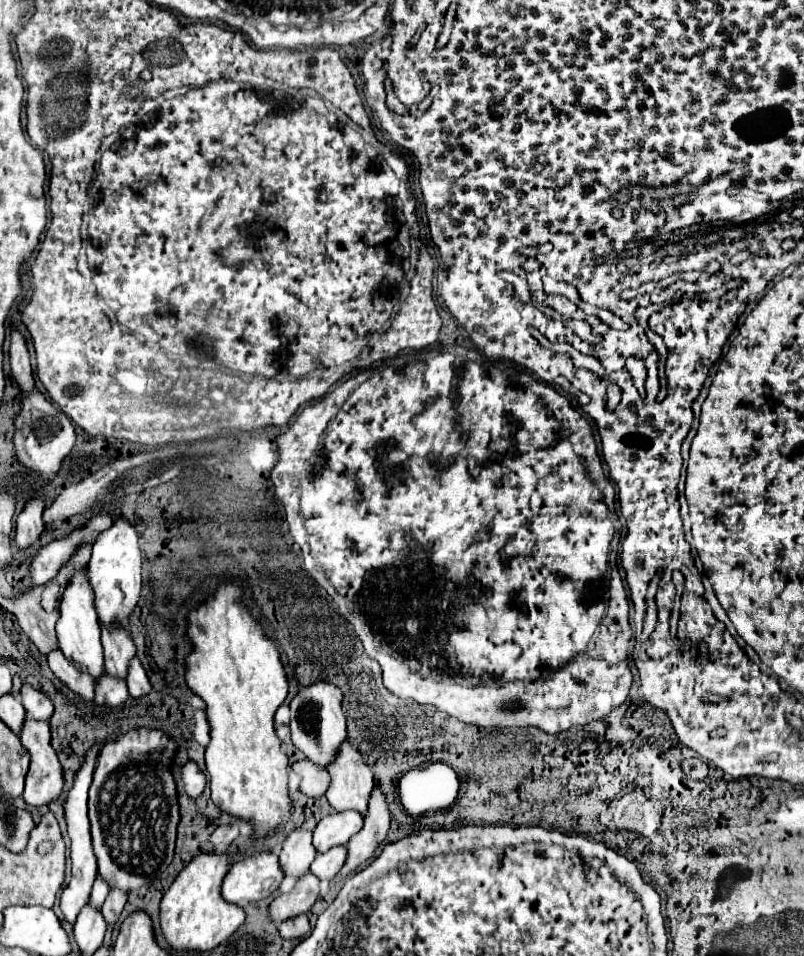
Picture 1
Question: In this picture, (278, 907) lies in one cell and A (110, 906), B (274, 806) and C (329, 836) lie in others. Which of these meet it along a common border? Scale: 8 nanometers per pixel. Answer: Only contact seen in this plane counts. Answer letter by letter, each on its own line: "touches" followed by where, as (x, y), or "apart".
A: apart
B: apart
C: apart

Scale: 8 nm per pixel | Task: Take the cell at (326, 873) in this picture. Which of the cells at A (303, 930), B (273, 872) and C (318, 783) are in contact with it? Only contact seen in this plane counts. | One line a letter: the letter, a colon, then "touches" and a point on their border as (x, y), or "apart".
A: apart
B: apart
C: apart

